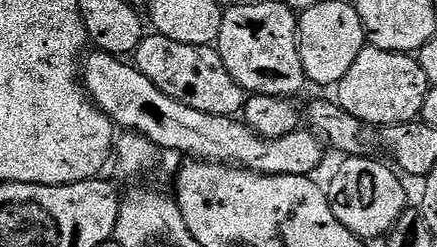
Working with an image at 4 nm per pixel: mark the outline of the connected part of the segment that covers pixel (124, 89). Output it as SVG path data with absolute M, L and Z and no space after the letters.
M99 51L92 52L85 58L80 69L80 76L85 84L90 100L97 105L98 110L108 115L119 130L138 133L148 139L160 151L171 149L174 153L187 153L185 156L200 161L212 161L216 165L231 164L239 169L251 169L264 175L300 175L311 176L314 168L322 161L324 145L315 134L309 131L299 131L292 135L284 135L280 139L264 139L258 137L256 131L246 126L245 120L237 116L225 117L224 115L208 115L208 111L196 111L196 107L188 107L172 95L164 95L152 79L148 79L138 69L138 66L121 56Z

